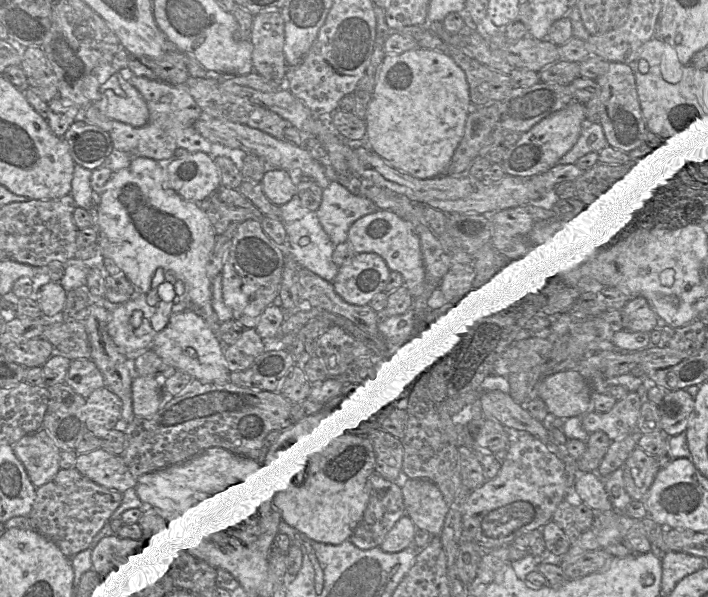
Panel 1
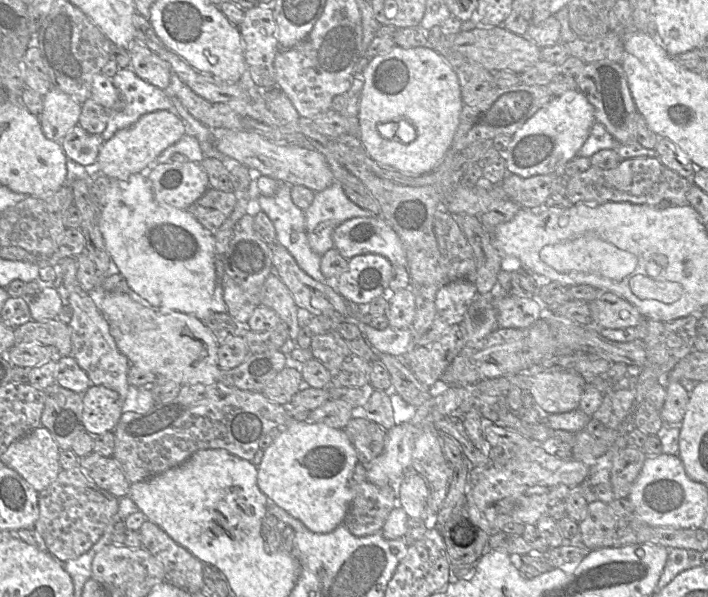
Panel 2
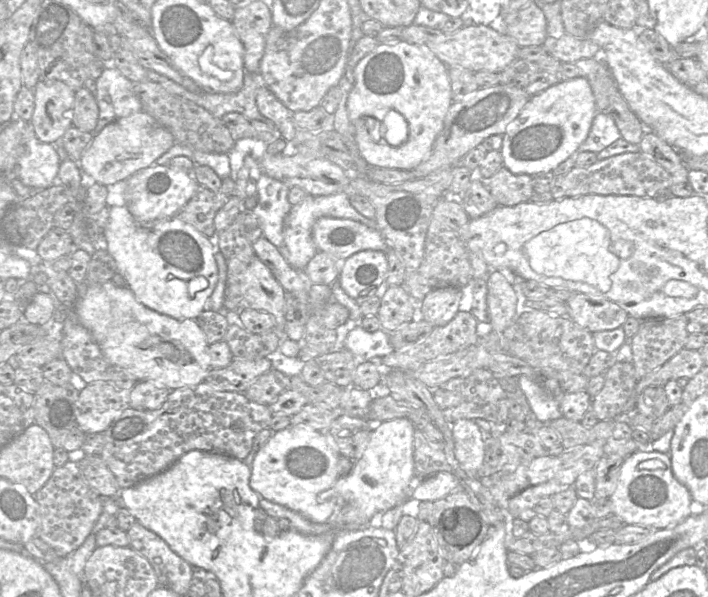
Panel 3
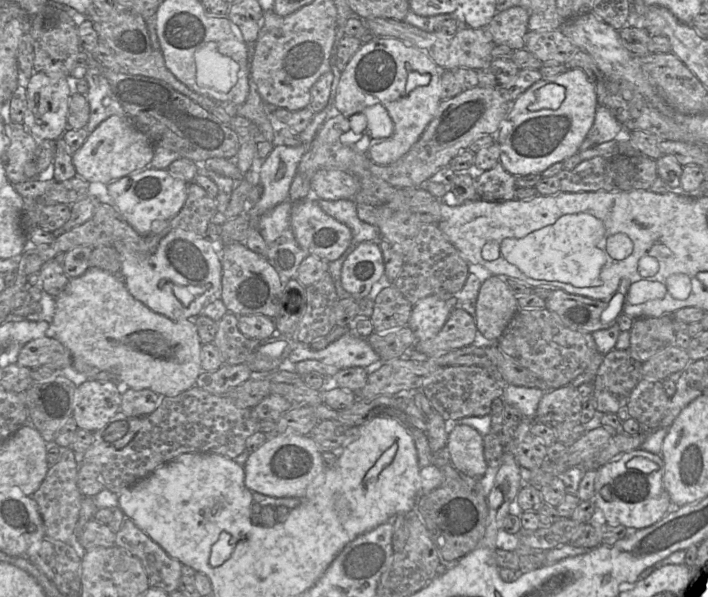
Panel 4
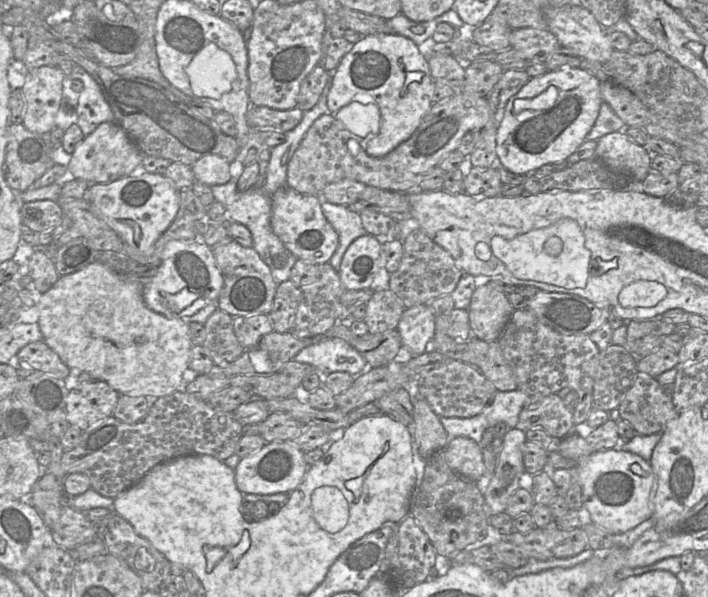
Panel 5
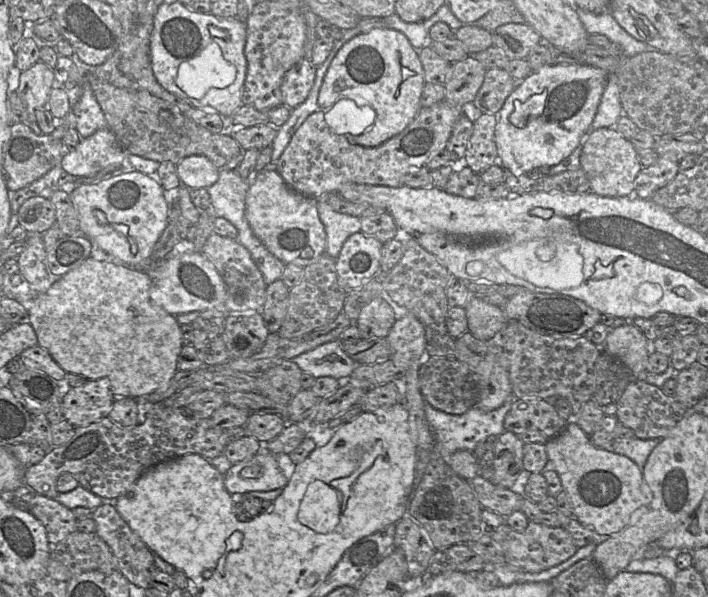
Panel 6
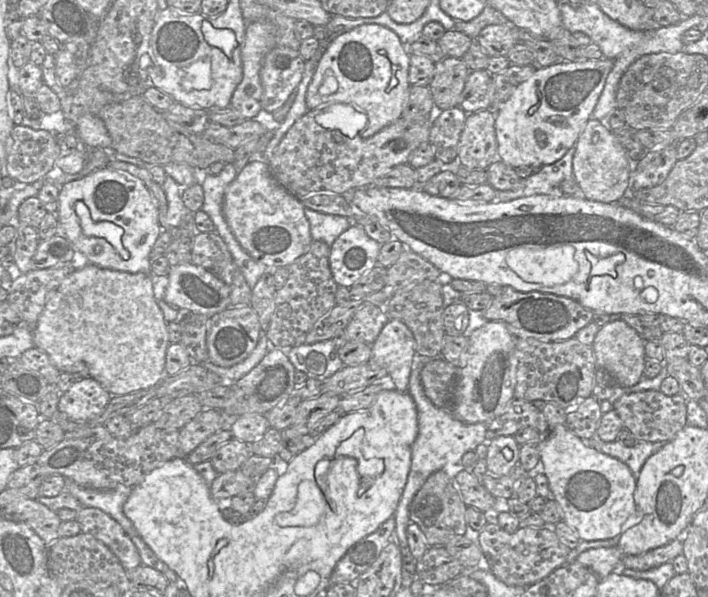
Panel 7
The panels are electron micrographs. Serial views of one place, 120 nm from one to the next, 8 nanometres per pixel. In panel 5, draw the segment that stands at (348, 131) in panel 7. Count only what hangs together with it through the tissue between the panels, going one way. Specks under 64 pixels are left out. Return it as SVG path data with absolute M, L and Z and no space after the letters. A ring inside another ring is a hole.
M354 101L332 114L346 130L361 138L370 133L377 135L379 132L380 110L376 104L362 104Z

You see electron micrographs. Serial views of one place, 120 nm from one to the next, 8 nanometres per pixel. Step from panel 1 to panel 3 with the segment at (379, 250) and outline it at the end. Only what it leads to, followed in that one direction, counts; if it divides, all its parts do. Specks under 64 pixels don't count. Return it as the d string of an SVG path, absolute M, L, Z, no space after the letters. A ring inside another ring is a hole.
M321 217L313 226L312 237L318 251L326 252L339 261L359 251L385 252L389 248L378 229L351 219Z

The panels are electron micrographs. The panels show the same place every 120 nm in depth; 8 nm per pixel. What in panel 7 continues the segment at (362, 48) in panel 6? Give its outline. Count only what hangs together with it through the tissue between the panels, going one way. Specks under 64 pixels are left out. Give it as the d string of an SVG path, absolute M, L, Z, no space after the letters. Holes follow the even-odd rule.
M363 24L338 36L323 54L317 70L307 88L306 104L309 110L343 103L353 106L366 114L367 125L359 135L368 138L401 117L409 98L410 83L408 71L410 52L398 35L391 29L379 24Z

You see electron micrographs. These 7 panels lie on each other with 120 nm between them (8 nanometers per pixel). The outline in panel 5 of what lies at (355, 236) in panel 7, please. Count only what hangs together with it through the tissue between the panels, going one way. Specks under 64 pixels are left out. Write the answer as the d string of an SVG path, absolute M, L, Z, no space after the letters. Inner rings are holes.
M367 233L355 239L347 248L339 270L341 283L346 290L369 289L375 279L379 279L382 267L383 244Z

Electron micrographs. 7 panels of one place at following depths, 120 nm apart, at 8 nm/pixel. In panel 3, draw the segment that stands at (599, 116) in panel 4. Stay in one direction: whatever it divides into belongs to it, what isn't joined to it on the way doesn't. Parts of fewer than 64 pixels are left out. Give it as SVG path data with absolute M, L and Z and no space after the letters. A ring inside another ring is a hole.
M597 112L587 138L576 152L598 153L621 137L613 118L607 112Z

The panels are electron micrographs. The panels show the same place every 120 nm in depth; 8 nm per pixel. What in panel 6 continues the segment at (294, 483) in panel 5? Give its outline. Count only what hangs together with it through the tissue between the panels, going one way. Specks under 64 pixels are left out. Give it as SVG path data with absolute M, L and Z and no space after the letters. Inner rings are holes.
M263 449L260 453L233 464L224 474L224 486L230 494L283 489L289 479L281 472L274 455Z

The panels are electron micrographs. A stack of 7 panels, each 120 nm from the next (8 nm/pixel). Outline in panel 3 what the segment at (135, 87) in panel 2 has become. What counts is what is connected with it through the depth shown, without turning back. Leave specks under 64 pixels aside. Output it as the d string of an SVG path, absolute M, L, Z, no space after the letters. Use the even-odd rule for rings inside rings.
M106 66L96 79L97 91L94 95L99 108L94 137L108 124L142 111L140 99L134 92L133 82L128 80L113 66Z

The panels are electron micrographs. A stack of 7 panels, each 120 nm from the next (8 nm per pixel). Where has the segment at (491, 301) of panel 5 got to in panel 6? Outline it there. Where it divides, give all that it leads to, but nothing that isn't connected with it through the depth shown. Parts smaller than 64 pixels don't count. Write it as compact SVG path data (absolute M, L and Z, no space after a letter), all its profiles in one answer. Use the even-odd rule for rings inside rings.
M472 296L466 306L468 332L481 341L498 336L509 319L503 309L484 301L481 296Z

